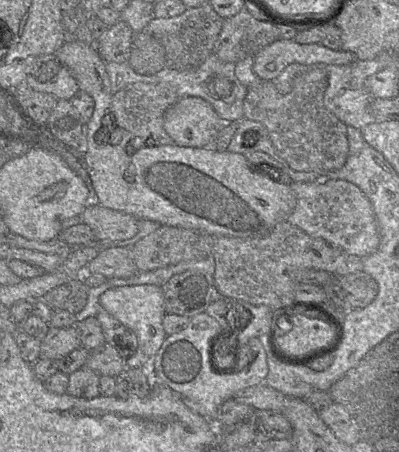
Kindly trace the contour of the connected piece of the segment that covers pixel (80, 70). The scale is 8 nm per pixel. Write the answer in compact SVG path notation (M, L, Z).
M67 39L54 53L68 68L76 80L79 90L88 93L94 100L94 110L86 123L85 150L82 161L91 179L86 206L100 204L104 207L125 212L137 219L155 221L161 226L179 227L214 237L261 238L273 228L286 221L293 212L297 200L290 184L276 182L266 175L255 172L246 156L214 147L190 148L176 144L146 146L130 132L115 126L111 120L112 92L105 62L95 45L79 40Z

